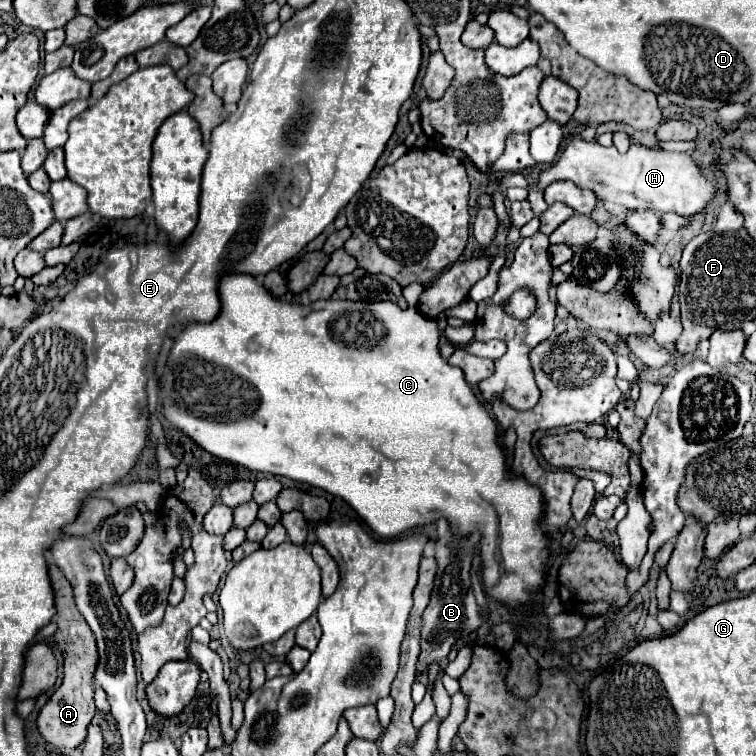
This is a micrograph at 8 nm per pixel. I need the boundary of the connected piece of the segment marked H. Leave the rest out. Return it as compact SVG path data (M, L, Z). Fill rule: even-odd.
M573 138L561 158L541 172L535 188L544 190L557 180L571 180L579 188L593 190L599 200L611 200L629 210L661 210L681 216L693 216L703 210L715 192L713 182L703 178L693 158L685 152L665 152L633 144L627 154L619 154L615 146L605 148L599 142L585 142L581 138Z

